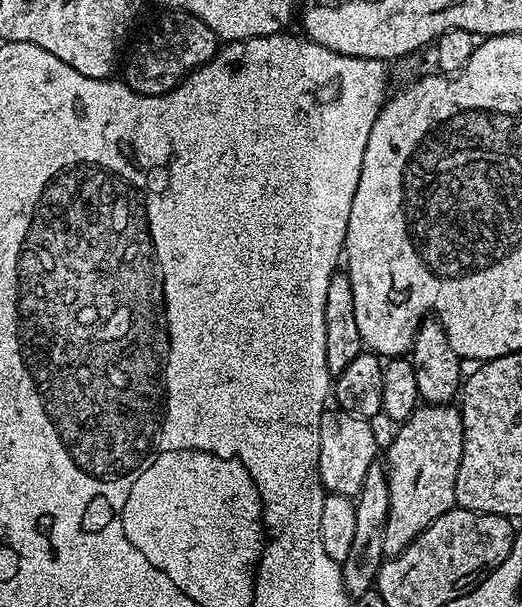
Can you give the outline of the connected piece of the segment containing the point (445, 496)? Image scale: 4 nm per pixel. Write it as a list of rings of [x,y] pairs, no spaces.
[[[420,405],[397,430],[385,457],[389,516],[383,553],[387,558],[396,558],[425,532],[425,528],[429,528],[429,524],[433,524],[433,520],[437,520],[437,516],[455,506],[457,472],[463,455],[463,415],[458,405]]]

